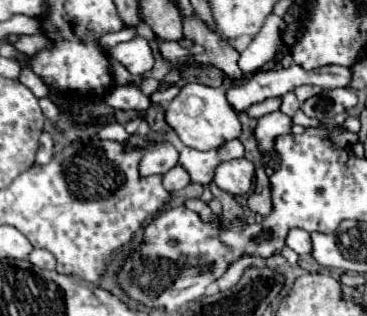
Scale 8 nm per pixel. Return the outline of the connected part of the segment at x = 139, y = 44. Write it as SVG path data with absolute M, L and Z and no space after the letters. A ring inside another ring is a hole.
M135 35L131 41L119 43L109 51L119 63L123 63L133 75L143 75L153 69L153 53L145 37Z

